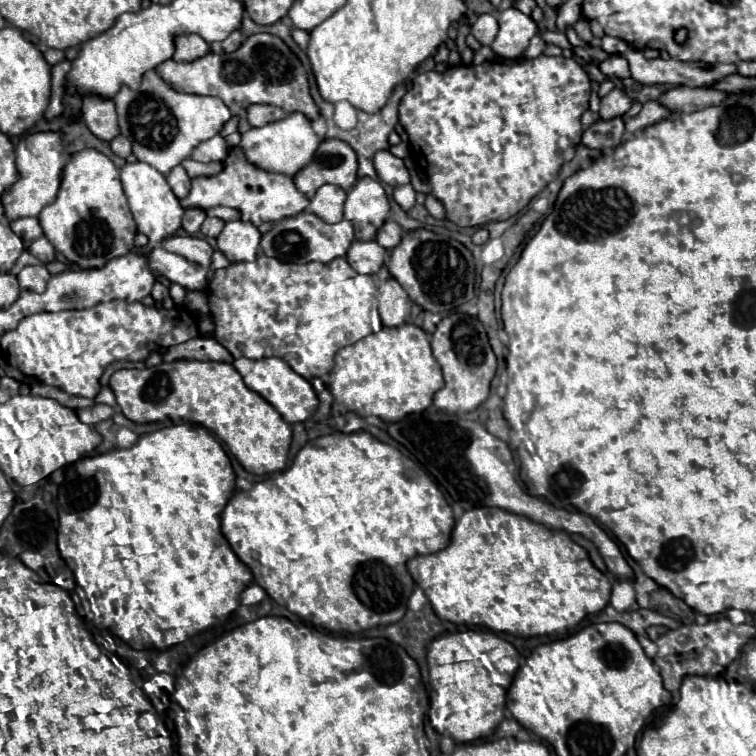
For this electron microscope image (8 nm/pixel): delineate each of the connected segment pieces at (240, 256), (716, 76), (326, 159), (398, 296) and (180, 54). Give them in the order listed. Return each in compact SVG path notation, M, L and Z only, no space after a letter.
M226 222L218 236L218 250L222 250L230 262L252 262L258 258L260 238L262 234L252 222Z
M628 48L624 58L630 62L632 78L640 84L682 84L690 88L704 88L728 74L737 72L735 64L718 64L712 70L700 70L690 68L678 60L648 60L644 58L642 50L636 48Z
M324 140L316 150L312 162L300 170L294 180L300 192L312 198L322 184L336 184L344 190L350 190L358 180L356 172L356 152L342 140Z
M388 278L386 282L382 282L378 292L380 292L378 312L384 326L400 326L410 320L412 302L404 292L404 288L394 278Z
M180 34L174 40L176 52L174 52L174 60L176 62L192 62L196 58L202 58L210 46L198 36L198 34Z

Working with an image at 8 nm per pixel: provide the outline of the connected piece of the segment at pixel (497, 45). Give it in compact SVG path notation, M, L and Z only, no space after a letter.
M508 8L500 12L498 24L500 24L500 32L492 42L492 52L498 58L508 58L508 60L520 58L522 52L528 48L530 40L538 32L536 22L516 8Z

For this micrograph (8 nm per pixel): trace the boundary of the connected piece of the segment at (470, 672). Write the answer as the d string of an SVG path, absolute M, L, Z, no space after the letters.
M464 630L438 636L427 653L431 688L428 719L434 730L456 742L486 738L504 718L506 690L520 662L522 656L518 650L490 630Z

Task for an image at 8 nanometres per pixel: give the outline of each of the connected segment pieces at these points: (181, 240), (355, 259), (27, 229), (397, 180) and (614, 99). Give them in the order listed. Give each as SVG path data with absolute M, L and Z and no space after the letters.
M170 236L166 240L162 240L162 248L166 248L168 252L176 252L180 256L184 256L190 262L196 262L204 268L210 266L212 262L212 246L196 236Z
M356 240L352 242L346 260L360 274L376 274L384 264L384 256L386 256L386 248L376 244L376 240L368 240L368 242Z
M18 218L18 220L12 220L10 226L22 240L36 240L42 236L38 218Z
M388 150L378 152L378 154L374 156L374 168L376 168L376 172L378 172L378 178L380 178L384 184L390 184L392 188L410 182L410 174L408 174L404 162L402 162L400 158L392 156Z
M614 88L600 100L600 116L602 120L624 116L630 110L630 106L632 106L632 98L626 94L626 90Z

